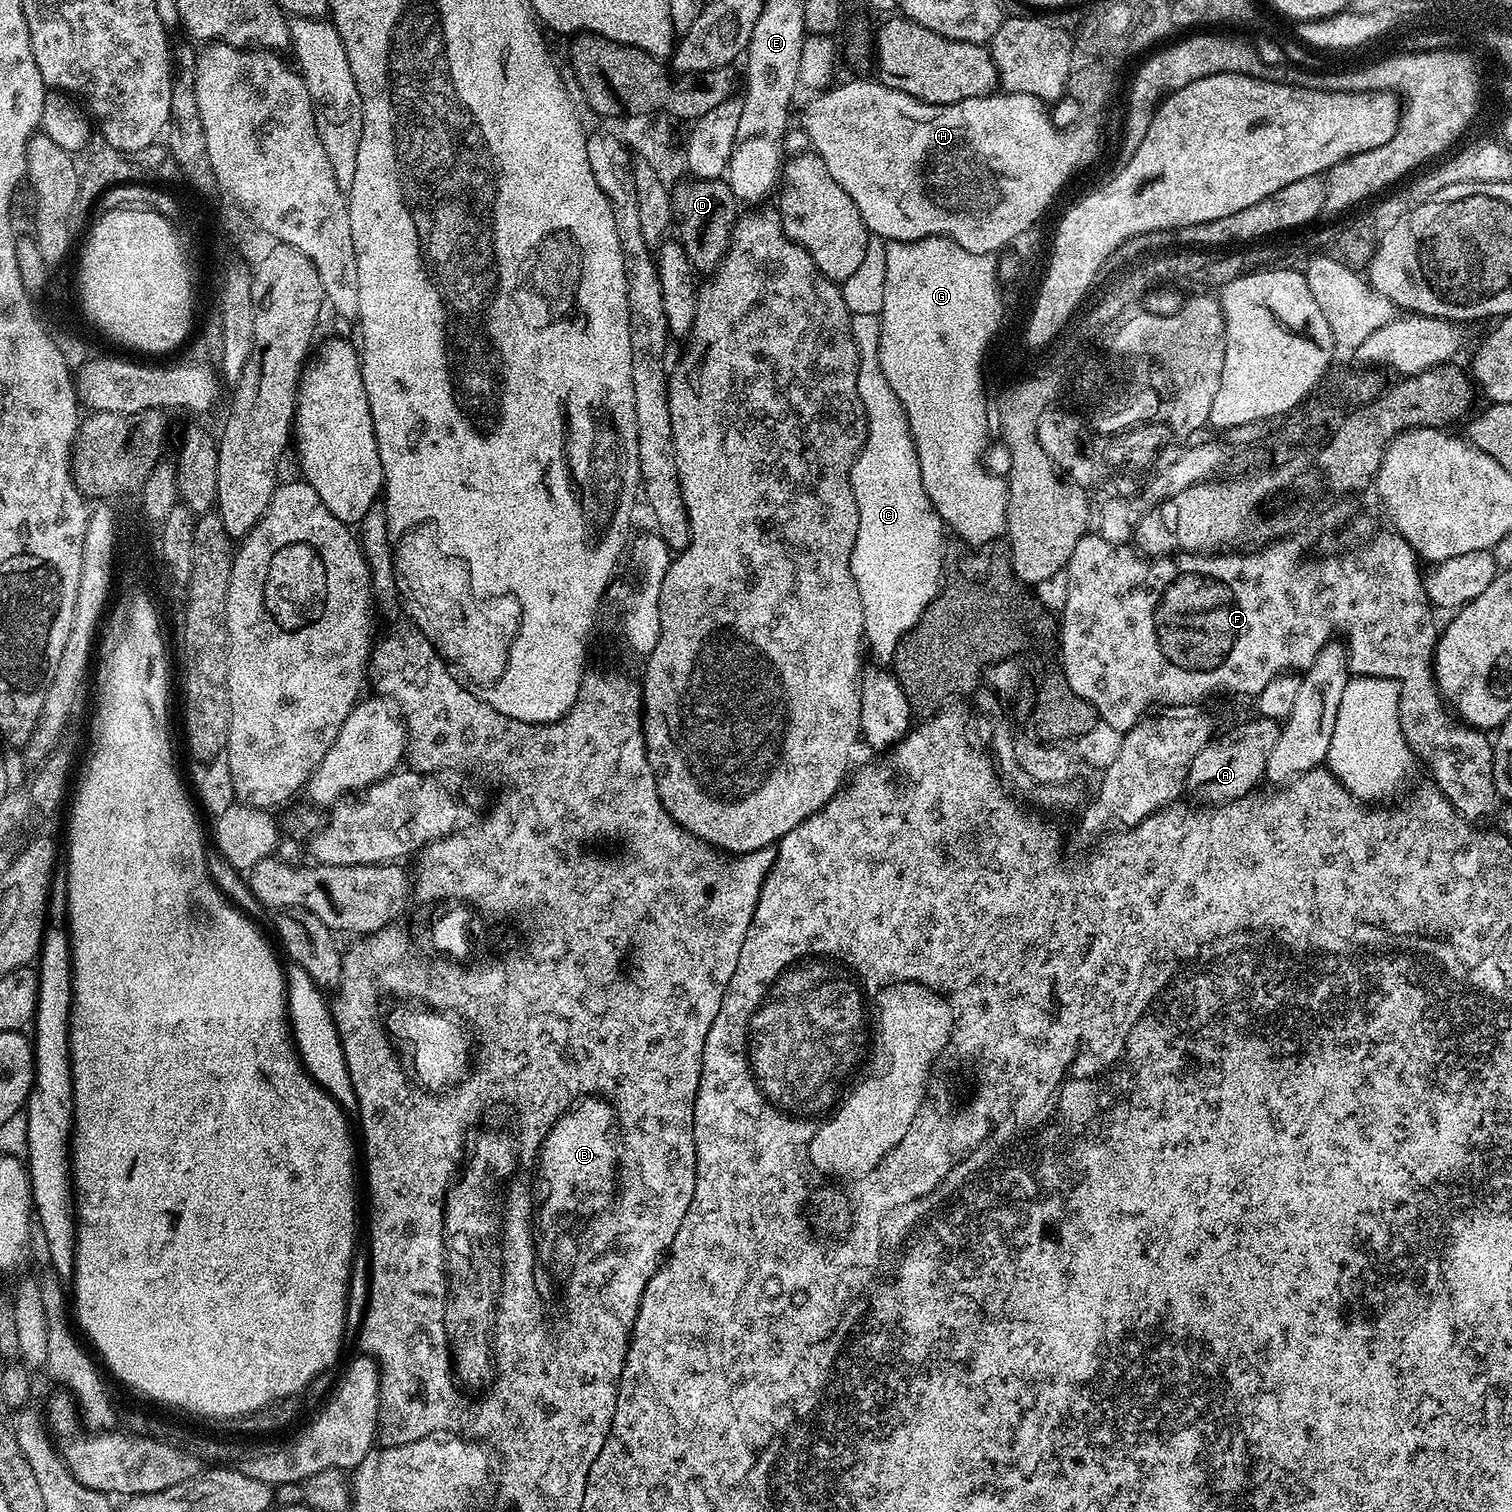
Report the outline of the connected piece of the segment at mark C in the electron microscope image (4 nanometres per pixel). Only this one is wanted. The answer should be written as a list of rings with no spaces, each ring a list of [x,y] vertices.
[[[852,314],[852,333],[858,350],[858,398],[862,398],[862,406],[868,423],[866,442],[858,454],[858,458],[852,467],[852,489],[854,498],[858,502],[858,538],[854,542],[854,550],[850,558],[850,566],[854,574],[854,582],[858,582],[858,594],[862,598],[864,607],[864,638],[866,648],[872,651],[872,656],[877,665],[888,666],[892,663],[892,657],[896,654],[896,648],[900,645],[900,639],[920,620],[920,615],[928,611],[928,605],[936,599],[942,587],[942,573],[946,568],[946,543],[944,544],[944,532],[946,525],[936,512],[936,507],[930,502],[926,490],[922,486],[922,466],[918,462],[918,454],[914,446],[914,438],[910,434],[910,422],[906,418],[906,410],[902,410],[902,402],[898,402],[898,394],[894,394],[890,382],[886,382],[886,374],[882,374],[882,366],[878,362],[878,346],[880,345],[880,318],[874,314]]]

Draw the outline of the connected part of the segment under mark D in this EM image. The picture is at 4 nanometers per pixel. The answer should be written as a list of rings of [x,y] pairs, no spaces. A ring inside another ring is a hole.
[[[688,178],[685,184],[671,189],[672,218],[680,245],[686,250],[697,273],[711,274],[720,267],[722,258],[732,241],[732,231],[738,219],[738,201],[727,179],[700,180]]]

